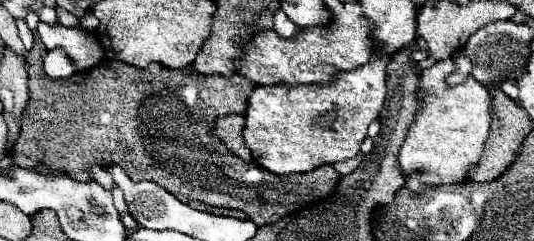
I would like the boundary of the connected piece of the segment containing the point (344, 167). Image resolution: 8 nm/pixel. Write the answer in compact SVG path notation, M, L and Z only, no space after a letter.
M359 152L357 156L353 156L353 158L349 158L349 160L343 160L343 162L339 162L339 164L333 164L333 166L335 166L335 170L337 170L339 174L349 174L349 172L353 172L353 170L359 166L361 160L363 160L363 154Z

